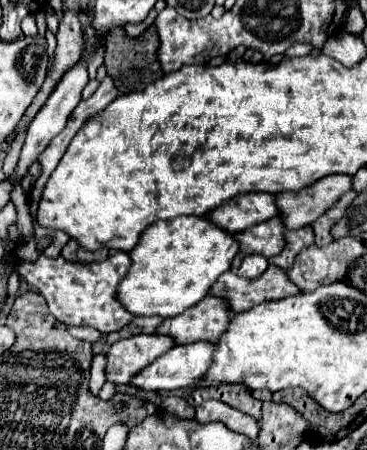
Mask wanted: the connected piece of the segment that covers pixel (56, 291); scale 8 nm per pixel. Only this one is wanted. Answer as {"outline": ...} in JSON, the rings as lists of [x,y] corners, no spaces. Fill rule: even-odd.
{"outline":[[[116,251],[102,263],[72,263],[64,257],[50,259],[40,255],[40,259],[30,263],[18,263],[16,271],[46,299],[50,313],[64,325],[88,325],[98,329],[102,335],[120,331],[128,325],[134,315],[130,315],[114,297],[118,281],[126,275],[130,267],[130,257],[124,251]]]}

